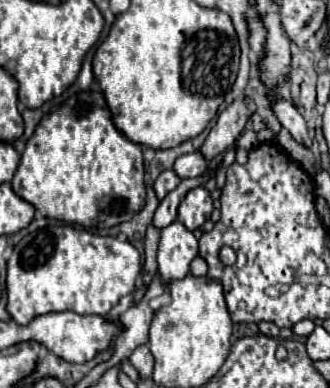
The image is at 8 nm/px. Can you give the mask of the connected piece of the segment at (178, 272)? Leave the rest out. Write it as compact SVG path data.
M174 220L160 232L158 272L162 282L184 278L190 272L190 262L198 256L198 238L180 222Z

